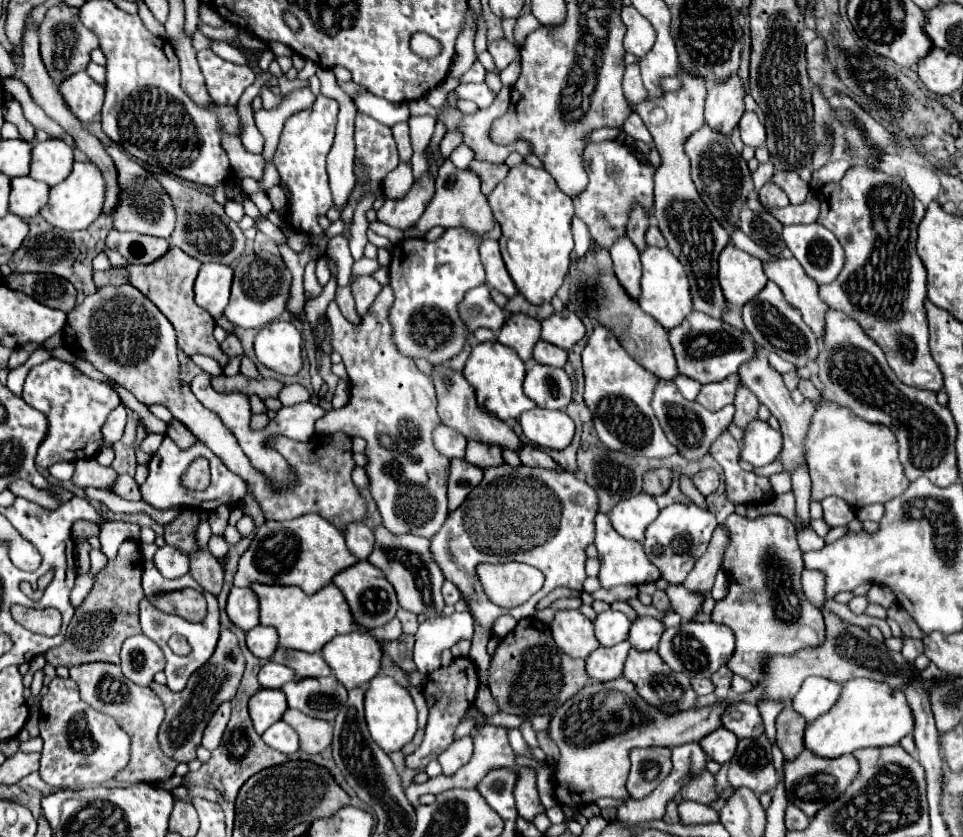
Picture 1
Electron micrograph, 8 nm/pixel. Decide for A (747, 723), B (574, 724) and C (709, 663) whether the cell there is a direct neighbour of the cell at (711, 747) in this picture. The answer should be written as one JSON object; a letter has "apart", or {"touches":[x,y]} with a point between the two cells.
{"A":{"touches":[731,731]},"B":{"touches":[709,733]},"C":"apart"}

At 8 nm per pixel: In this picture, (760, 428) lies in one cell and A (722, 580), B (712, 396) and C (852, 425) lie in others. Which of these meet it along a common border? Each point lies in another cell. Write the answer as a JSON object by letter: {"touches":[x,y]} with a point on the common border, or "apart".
{"A":"apart","B":"apart","C":"apart"}

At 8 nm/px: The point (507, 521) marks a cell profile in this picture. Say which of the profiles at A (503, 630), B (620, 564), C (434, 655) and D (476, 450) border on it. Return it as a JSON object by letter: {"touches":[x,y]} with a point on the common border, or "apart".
{"A":{"touches":[500,617]},"B":{"touches":[594,526]},"C":{"touches":[472,618]},"D":{"touches":[493,466]}}

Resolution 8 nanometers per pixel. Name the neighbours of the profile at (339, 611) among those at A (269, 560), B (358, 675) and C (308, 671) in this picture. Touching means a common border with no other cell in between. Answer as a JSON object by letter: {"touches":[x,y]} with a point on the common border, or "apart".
{"A":{"touches":[290,585]},"B":{"touches":[338,635]},"C":{"touches":[298,649]}}

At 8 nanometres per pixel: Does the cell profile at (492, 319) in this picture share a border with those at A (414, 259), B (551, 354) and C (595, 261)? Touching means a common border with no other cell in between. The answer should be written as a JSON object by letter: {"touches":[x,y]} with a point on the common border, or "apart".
{"A":{"touches":[461,302]},"B":"apart","C":"apart"}

